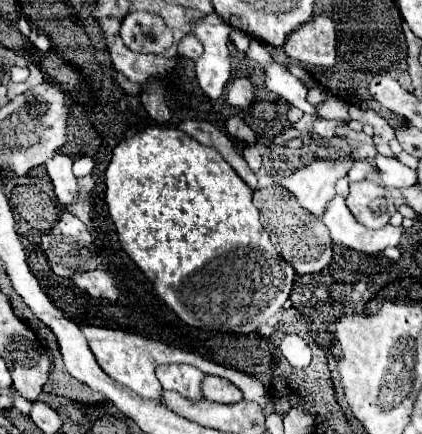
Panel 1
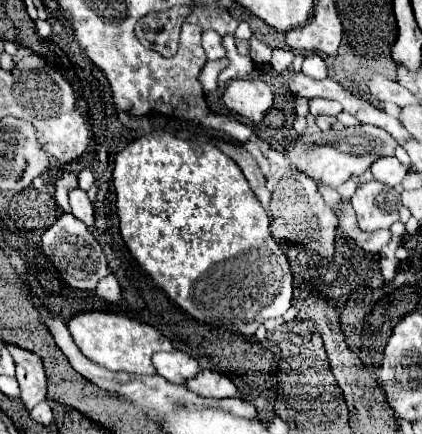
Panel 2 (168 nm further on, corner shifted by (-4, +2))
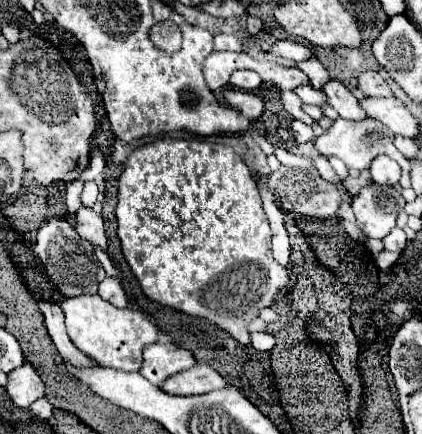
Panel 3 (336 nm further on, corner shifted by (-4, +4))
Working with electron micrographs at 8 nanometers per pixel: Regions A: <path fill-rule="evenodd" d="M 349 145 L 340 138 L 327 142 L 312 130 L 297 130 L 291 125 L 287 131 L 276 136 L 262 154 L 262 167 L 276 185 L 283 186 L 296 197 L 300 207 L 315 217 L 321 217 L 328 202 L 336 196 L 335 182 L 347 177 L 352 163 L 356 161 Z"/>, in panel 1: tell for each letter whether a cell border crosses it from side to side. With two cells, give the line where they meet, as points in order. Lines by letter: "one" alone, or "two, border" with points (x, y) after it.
A: one

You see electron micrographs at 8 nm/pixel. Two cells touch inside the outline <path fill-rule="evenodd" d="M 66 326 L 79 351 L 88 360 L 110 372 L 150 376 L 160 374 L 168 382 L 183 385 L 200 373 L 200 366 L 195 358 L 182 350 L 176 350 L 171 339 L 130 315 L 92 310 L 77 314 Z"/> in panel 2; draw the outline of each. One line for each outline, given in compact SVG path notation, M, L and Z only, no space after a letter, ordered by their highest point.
M90 311L77 314L66 323L71 337L82 354L103 369L116 373L131 373L153 376L156 368L152 356L156 352L173 352L174 343L159 330L120 313Z
M182 350L173 352L156 352L152 356L156 374L175 384L185 385L200 373L197 360Z

